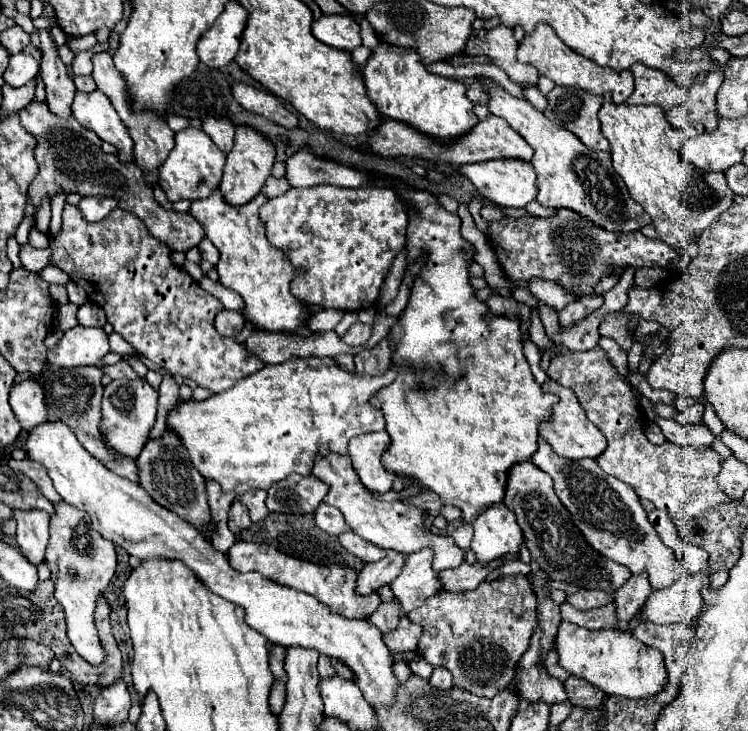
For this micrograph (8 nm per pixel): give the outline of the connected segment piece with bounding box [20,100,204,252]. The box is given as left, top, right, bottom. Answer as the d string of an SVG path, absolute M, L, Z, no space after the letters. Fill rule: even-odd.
M32 100L26 108L20 110L20 118L22 126L36 138L34 158L40 170L34 180L36 184L32 184L28 192L28 202L34 206L34 210L38 210L46 198L54 198L56 194L76 192L80 196L110 196L122 210L136 214L146 224L148 232L170 250L186 252L188 248L200 244L204 230L198 220L184 212L164 210L154 200L152 188L144 182L140 168L134 162L120 162L116 154L106 154L102 150L102 140L98 138L98 134L82 128L82 124L78 124L74 116L60 120L60 116L54 116L50 112L46 100Z

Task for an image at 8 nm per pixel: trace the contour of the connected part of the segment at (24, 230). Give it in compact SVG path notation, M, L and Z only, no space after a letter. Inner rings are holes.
M26 216L24 220L22 220L22 224L18 226L18 230L16 230L16 240L18 240L18 244L26 244L28 242L28 232L30 232L30 226L32 226L32 222L34 222L34 216Z

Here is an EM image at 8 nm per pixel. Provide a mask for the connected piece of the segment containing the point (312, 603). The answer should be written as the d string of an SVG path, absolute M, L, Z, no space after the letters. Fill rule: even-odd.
M62 422L38 424L38 428L28 434L26 452L28 458L40 462L48 470L48 476L52 478L62 500L88 512L94 530L106 540L112 540L130 556L140 560L182 560L206 584L206 588L218 596L226 596L226 600L232 600L234 604L240 604L240 608L246 610L246 624L264 634L272 644L286 648L314 648L320 654L338 658L354 672L354 682L362 688L362 694L370 706L378 708L392 704L394 690L400 682L392 676L392 656L382 640L382 632L378 632L378 628L374 628L368 620L350 620L342 614L330 612L310 594L274 584L258 572L234 572L228 566L228 556L218 552L210 540L198 532L198 528L162 508L138 484L108 470L80 446L74 432L70 432L70 428Z

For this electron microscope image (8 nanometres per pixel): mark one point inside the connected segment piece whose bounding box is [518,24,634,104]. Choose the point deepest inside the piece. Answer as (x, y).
(542, 48)

